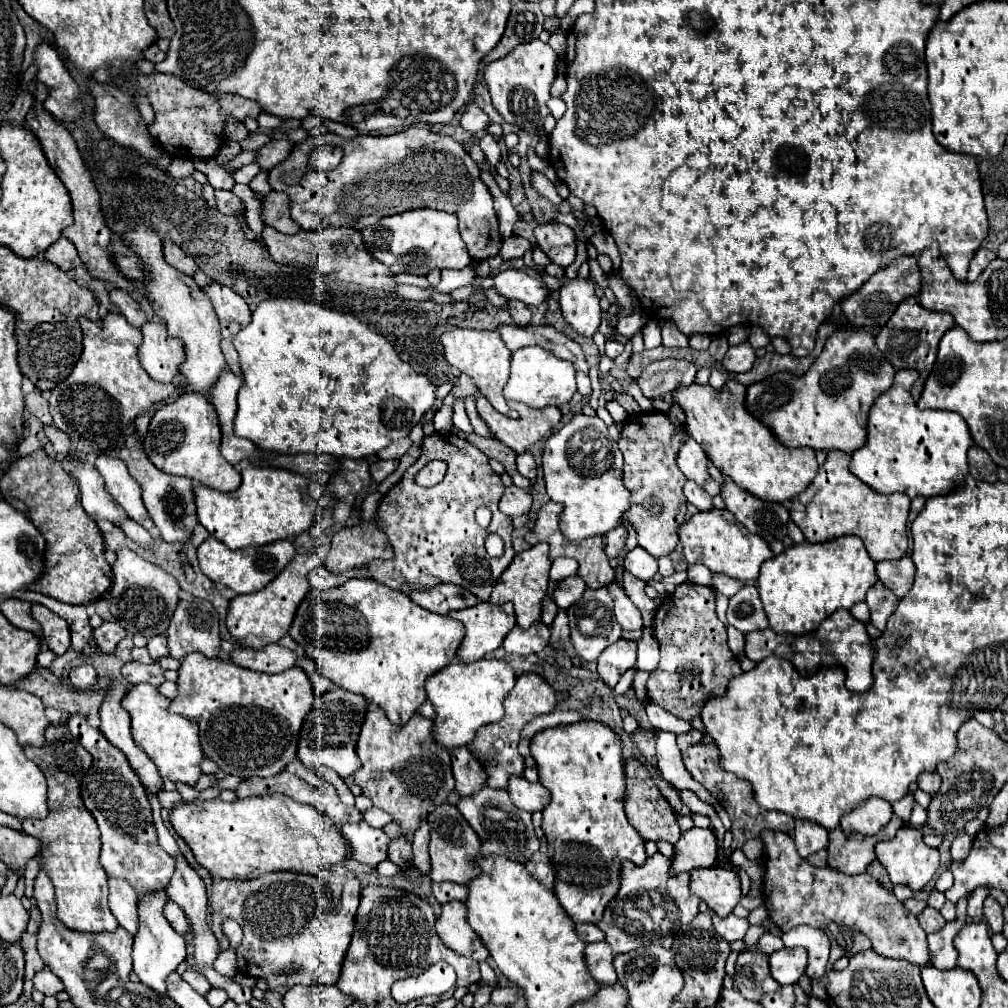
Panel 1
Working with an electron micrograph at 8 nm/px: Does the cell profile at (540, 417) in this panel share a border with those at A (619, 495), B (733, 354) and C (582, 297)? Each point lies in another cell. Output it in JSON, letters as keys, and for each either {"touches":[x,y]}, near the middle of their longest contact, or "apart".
{"A":{"touches":[554,431]},"B":"apart","C":"apart"}

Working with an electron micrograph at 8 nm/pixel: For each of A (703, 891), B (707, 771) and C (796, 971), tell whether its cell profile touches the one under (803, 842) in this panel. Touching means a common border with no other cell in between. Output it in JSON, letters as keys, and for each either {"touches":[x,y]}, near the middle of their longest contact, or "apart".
{"A":"apart","B":{"touches":[793,826]},"C":"apart"}

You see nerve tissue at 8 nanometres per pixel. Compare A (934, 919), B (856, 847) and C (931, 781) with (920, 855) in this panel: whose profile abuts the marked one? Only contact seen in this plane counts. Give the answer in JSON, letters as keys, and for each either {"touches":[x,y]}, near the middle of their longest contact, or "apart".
{"A":"apart","B":{"touches":[876,843]},"C":"apart"}

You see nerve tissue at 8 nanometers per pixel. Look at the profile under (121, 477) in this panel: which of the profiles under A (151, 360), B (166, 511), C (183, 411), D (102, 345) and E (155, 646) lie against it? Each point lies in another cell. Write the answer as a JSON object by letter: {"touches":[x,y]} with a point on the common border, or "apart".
{"A":"apart","B":{"touches":[140,488]},"C":"apart","D":{"touches":[107,455]},"E":"apart"}

